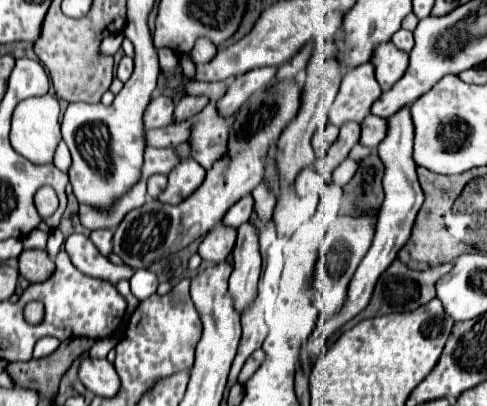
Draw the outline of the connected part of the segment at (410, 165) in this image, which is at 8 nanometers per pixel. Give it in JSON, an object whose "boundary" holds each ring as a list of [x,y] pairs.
{"boundary":[[[402,109],[400,113],[396,113],[396,117],[388,119],[388,137],[378,145],[378,157],[382,159],[382,163],[386,167],[384,181],[382,181],[386,199],[384,199],[380,213],[378,213],[378,225],[376,225],[376,235],[374,235],[372,247],[366,253],[366,257],[362,259],[362,263],[358,265],[358,269],[350,281],[350,287],[348,287],[350,293],[346,297],[344,309],[336,317],[332,317],[330,321],[324,321],[324,319],[318,321],[312,337],[308,339],[308,345],[304,347],[304,353],[300,355],[300,365],[314,361],[322,353],[326,339],[336,329],[340,329],[346,321],[350,321],[354,315],[358,315],[370,303],[370,297],[372,297],[372,291],[374,291],[378,277],[392,265],[400,247],[406,245],[410,231],[412,231],[412,225],[414,225],[414,219],[416,219],[416,215],[424,203],[424,191],[420,187],[420,181],[416,175],[416,163],[412,159],[412,145],[414,145],[414,125],[412,125],[412,117],[410,117],[410,109]]]}

